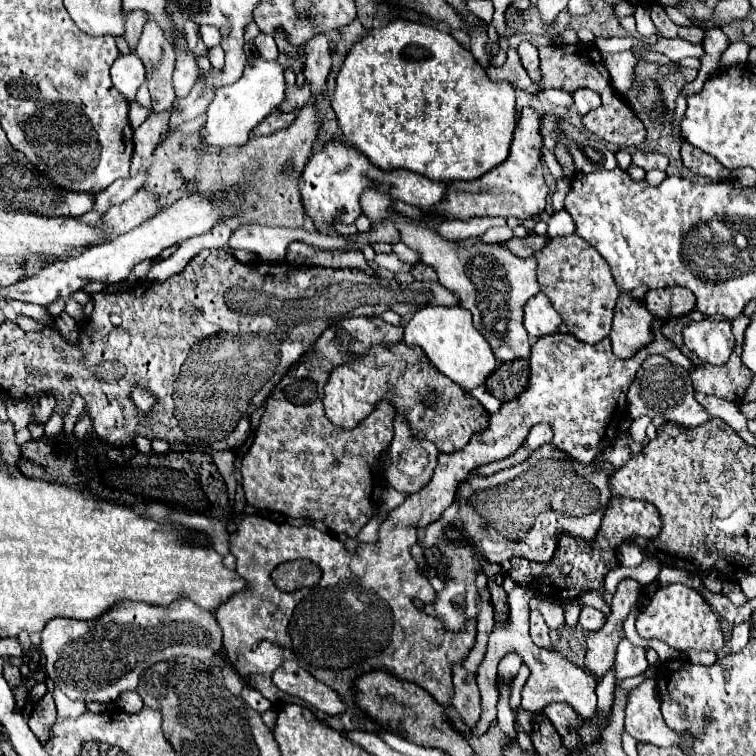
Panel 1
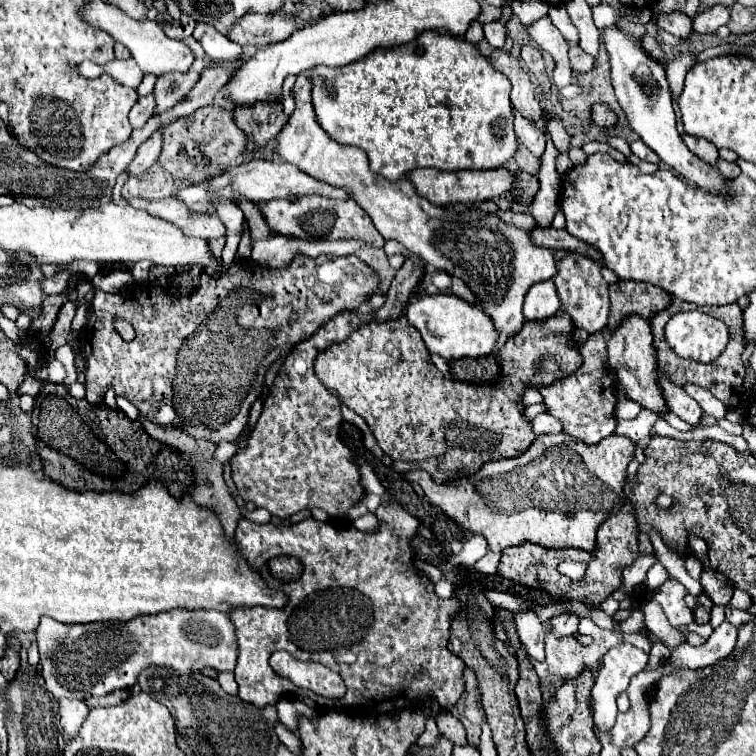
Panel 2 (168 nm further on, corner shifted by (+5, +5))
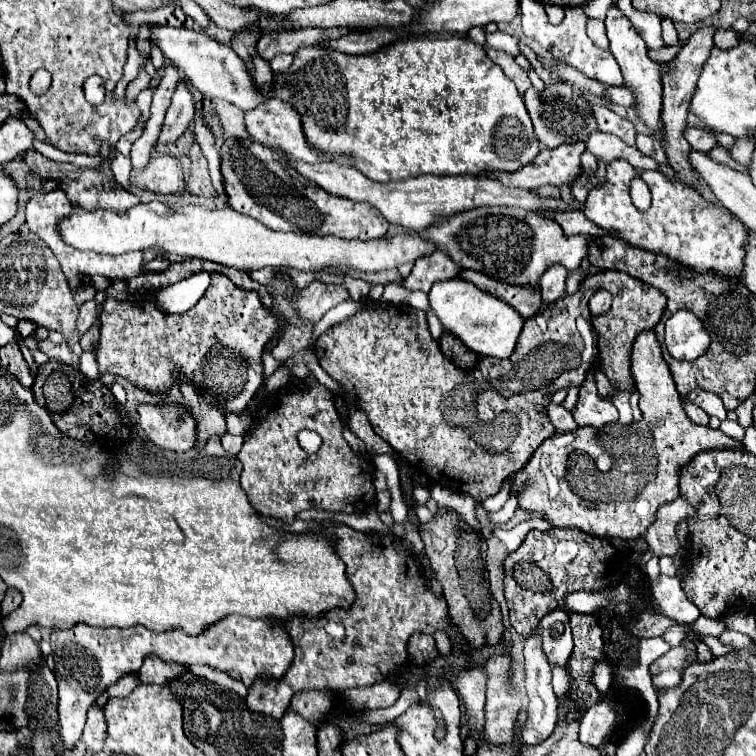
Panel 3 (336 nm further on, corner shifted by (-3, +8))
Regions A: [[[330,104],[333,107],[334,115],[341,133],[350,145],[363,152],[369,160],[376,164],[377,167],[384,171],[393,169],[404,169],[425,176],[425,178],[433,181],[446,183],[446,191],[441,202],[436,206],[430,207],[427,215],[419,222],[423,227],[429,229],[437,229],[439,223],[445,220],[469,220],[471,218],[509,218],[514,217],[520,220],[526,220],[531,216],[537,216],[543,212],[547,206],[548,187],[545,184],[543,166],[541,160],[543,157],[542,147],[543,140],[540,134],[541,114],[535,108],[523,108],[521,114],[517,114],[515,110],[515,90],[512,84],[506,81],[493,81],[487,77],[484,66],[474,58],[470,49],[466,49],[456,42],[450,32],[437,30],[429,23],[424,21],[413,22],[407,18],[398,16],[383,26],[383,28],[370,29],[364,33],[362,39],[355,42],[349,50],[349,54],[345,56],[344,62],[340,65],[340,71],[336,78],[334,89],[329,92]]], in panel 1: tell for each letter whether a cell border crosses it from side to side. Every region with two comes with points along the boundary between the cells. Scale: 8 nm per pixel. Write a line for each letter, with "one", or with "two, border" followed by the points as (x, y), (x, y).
A: two, border (517, 114), (509, 151), (503, 161), (479, 177), (471, 180), (456, 180), (447, 184)

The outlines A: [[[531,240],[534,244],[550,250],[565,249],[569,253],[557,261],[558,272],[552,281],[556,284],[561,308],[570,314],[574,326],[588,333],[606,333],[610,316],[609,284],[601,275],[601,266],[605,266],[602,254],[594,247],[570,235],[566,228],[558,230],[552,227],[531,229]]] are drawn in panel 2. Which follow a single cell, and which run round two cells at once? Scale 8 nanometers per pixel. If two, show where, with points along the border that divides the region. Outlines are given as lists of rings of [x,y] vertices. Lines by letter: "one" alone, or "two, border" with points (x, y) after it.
A: two, border (569, 252), (573, 251), (589, 256), (600, 266)

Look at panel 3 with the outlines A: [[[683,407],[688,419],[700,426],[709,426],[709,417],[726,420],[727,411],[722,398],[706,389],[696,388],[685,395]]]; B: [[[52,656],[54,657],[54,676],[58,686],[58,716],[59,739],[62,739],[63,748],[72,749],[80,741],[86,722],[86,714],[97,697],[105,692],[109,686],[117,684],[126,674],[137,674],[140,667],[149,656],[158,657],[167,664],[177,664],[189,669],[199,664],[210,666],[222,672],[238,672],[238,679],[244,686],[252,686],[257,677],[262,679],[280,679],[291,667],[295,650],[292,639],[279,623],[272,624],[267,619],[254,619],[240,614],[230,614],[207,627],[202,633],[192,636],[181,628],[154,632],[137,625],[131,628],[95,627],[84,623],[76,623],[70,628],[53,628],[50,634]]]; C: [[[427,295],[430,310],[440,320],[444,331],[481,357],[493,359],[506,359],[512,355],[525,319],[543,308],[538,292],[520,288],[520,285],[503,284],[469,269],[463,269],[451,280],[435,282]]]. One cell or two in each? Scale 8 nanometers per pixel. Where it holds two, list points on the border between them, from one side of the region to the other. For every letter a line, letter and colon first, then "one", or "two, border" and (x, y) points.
A: two, border (684, 398), (695, 403), (709, 416)
B: one
C: two, border (458, 277), (471, 281), (478, 288), (505, 301), (525, 318)

